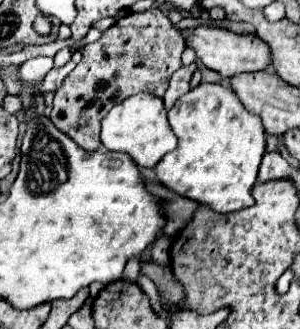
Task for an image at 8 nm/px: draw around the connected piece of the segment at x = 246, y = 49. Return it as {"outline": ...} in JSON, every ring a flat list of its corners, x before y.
{"outline":[[199,25,199,27,191,27,185,31,185,43,195,49,197,57,205,63,205,67,219,71,225,77,233,77,233,75,245,73,245,71,273,69,269,45,263,39,259,39,255,33,235,33,229,29]]}

